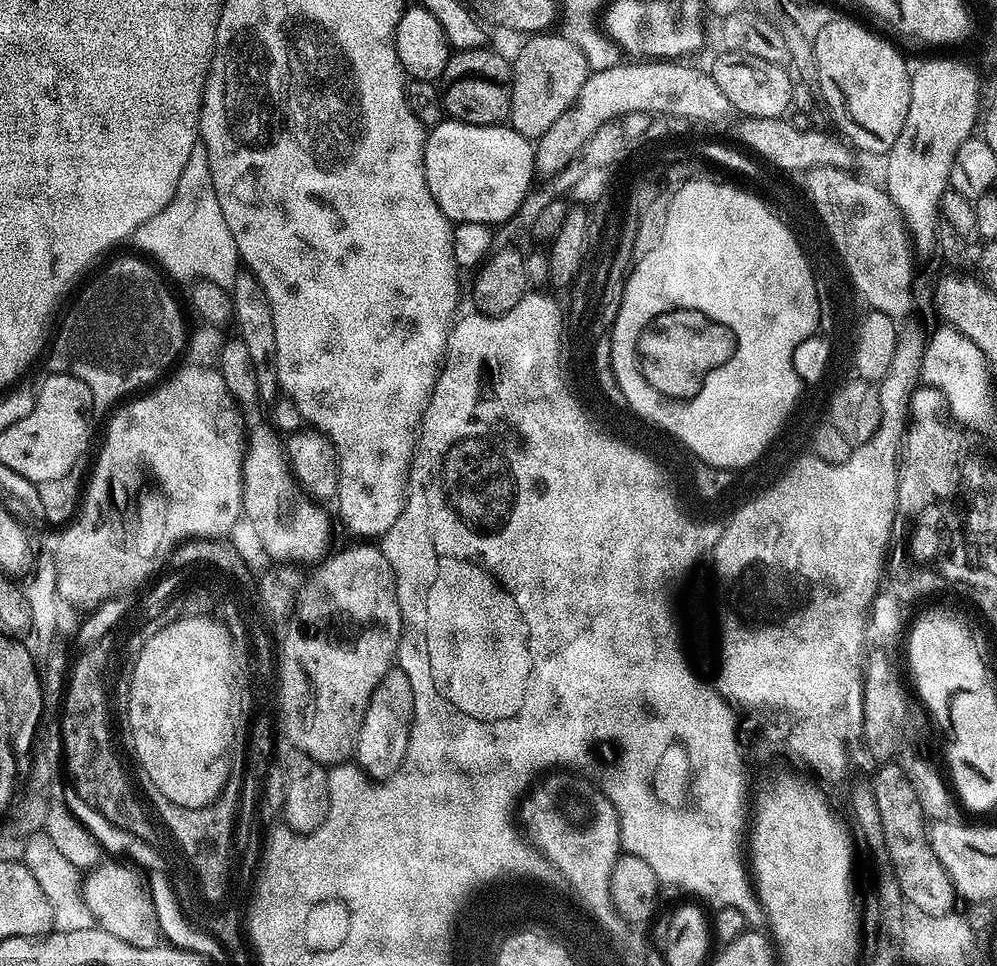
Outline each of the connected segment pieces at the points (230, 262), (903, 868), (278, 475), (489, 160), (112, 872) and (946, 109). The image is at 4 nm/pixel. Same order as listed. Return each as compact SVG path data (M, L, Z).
M202 142L190 150L190 158L186 162L186 170L182 170L182 178L178 178L174 198L170 198L167 206L154 218L142 222L130 240L169 277L177 276L185 282L193 278L209 280L229 290L235 286L236 276L242 272L242 261L234 234L230 234L230 226L226 226L226 218L222 218L222 206L218 206L218 194L214 194L214 182L210 178L210 158Z
M881 763L870 785L882 818L886 850L889 851L890 862L896 868L894 872L899 873L897 880L903 884L908 899L926 914L946 915L957 907L955 904L958 893L952 885L950 874L944 869L942 862L938 862L938 854L934 854L932 843L928 840L926 819L911 784L911 775L904 773L896 764L898 763Z
M256 424L253 428L251 425L246 438L243 515L254 520L258 535L272 558L277 561L319 561L322 554L329 551L328 516L320 509L323 507L319 503L313 502L300 491L285 459L285 449L281 443L279 446L272 437L273 431L265 424Z
M445 118L427 133L424 142L426 186L434 202L438 202L438 210L442 210L453 225L462 222L482 222L489 226L506 223L523 206L532 188L532 174L537 170L533 141L515 132L511 126L463 124L460 120Z
M120 863L122 864L108 864L96 874L90 877L87 875L83 879L86 904L93 912L95 923L114 934L114 938L122 938L122 942L130 942L130 946L155 948L161 943L162 935L151 887L146 880L144 884L146 876L143 871L127 863Z
M940 56L937 60L922 61L917 68L915 65L910 90L910 110L906 114L902 134L898 134L898 142L894 142L894 146L886 154L888 169L884 172L885 181L883 180L890 198L900 208L908 228L915 237L935 237L936 220L942 216L940 199L950 188L948 179L954 166L954 154L958 154L958 146L962 146L962 142L969 140L977 131L981 116L980 76L966 61Z

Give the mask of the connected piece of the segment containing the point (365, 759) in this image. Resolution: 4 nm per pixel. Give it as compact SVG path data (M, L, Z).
M399 670L388 672L378 682L370 702L366 706L360 733L356 735L354 760L373 781L383 782L403 766L408 758L408 743L414 718L414 690L410 690L410 678Z

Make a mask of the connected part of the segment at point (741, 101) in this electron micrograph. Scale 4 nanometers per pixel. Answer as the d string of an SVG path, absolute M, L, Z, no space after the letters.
M721 51L716 65L710 68L710 74L722 94L730 98L730 106L743 116L762 118L780 118L793 107L794 80L788 77L788 68L782 64L766 62L766 58L754 58L754 54L738 54L737 52Z

